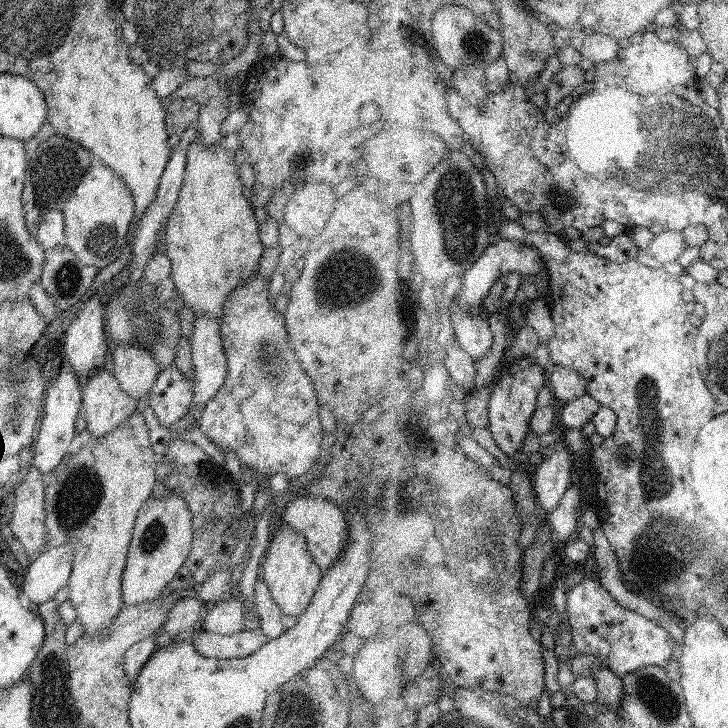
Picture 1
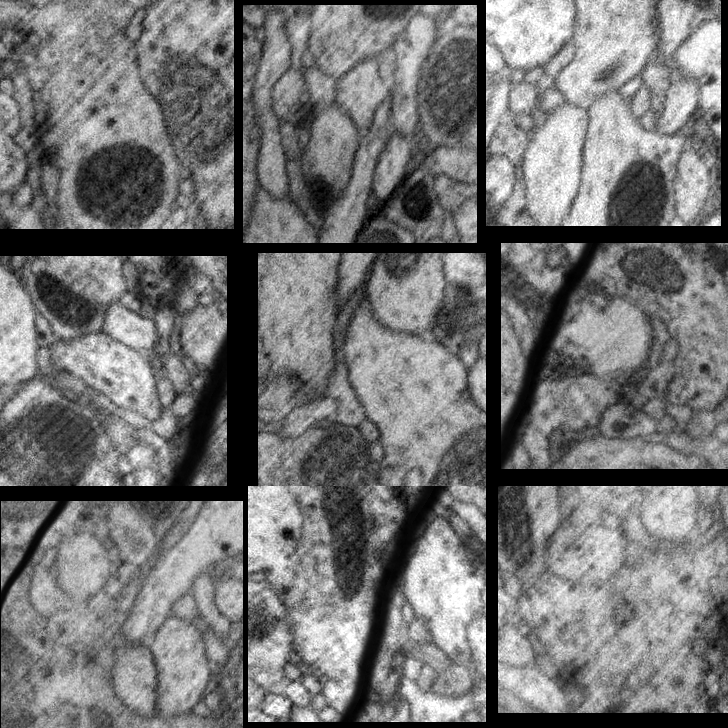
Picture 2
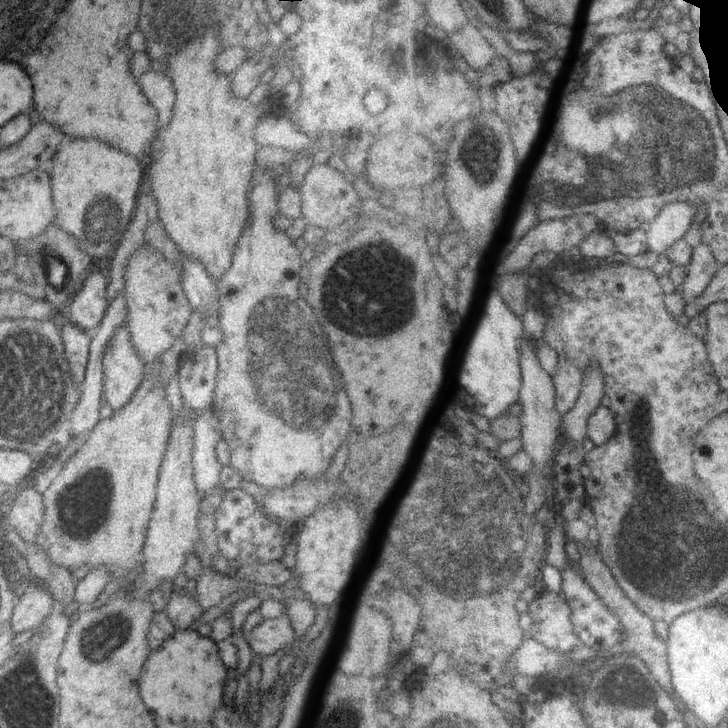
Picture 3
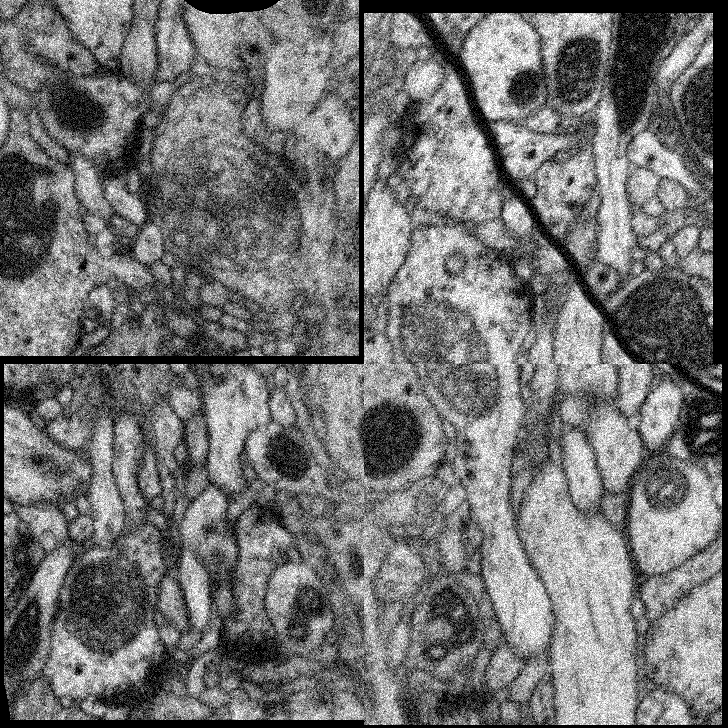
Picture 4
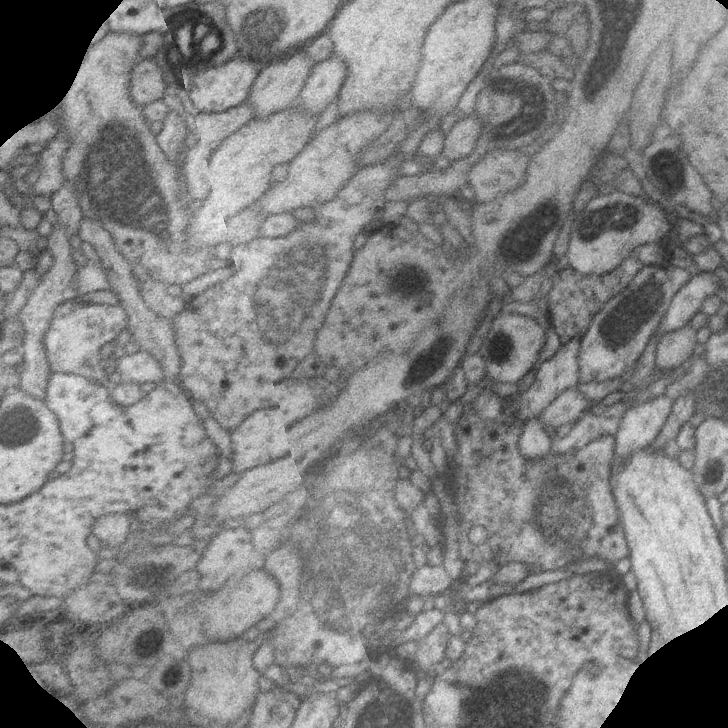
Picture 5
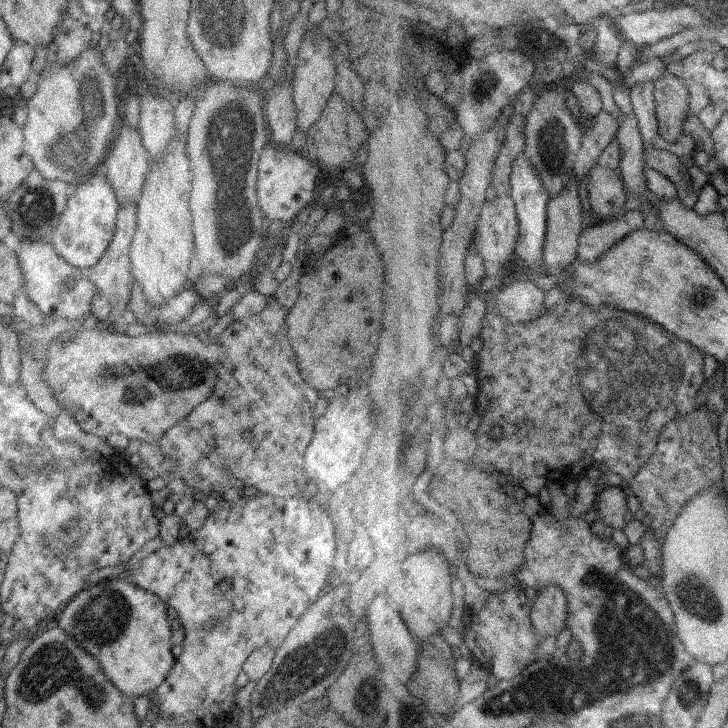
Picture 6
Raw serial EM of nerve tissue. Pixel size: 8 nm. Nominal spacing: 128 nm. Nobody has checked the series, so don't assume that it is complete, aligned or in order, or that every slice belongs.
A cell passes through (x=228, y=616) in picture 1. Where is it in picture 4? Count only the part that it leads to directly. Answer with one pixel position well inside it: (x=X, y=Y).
(x=422, y=78)

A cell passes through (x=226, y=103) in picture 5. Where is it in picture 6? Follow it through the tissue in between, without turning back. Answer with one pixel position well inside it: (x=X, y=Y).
(x=88, y=226)

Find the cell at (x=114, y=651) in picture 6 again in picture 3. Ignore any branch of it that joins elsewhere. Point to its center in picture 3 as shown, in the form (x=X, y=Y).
(x=182, y=687)

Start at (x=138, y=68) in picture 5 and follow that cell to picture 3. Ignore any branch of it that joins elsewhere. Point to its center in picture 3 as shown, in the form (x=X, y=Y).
(x=12, y=305)

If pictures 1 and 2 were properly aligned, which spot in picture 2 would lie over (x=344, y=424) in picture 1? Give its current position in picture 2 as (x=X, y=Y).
(x=114, y=40)

